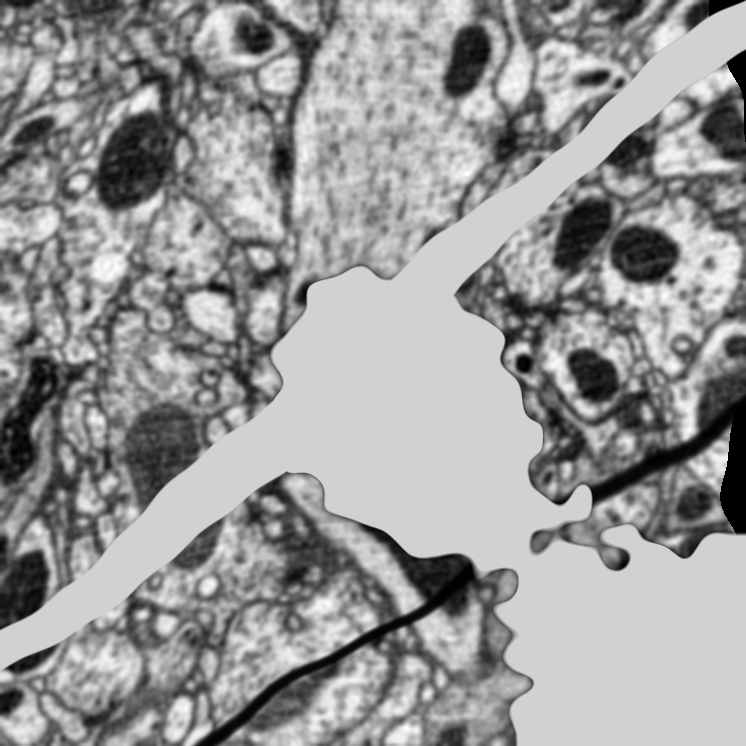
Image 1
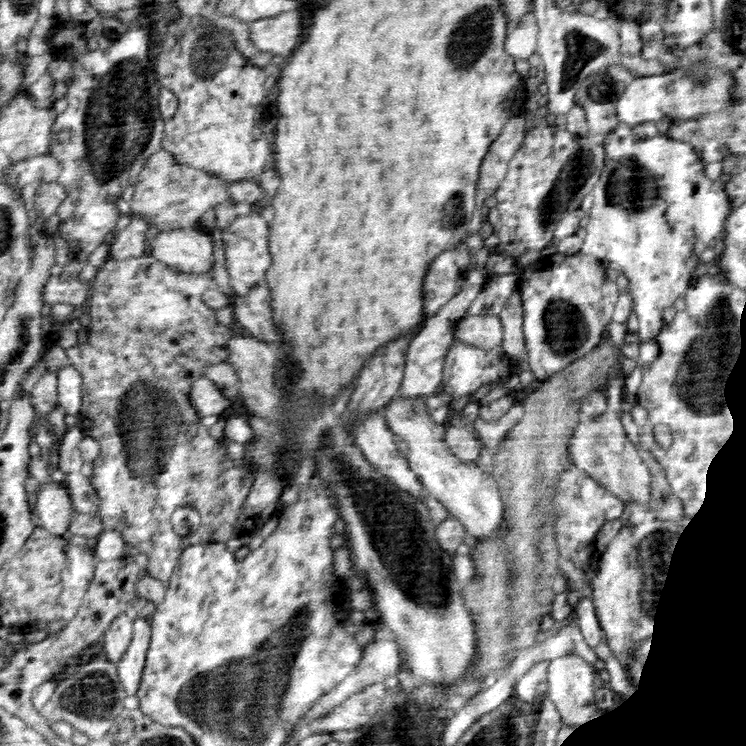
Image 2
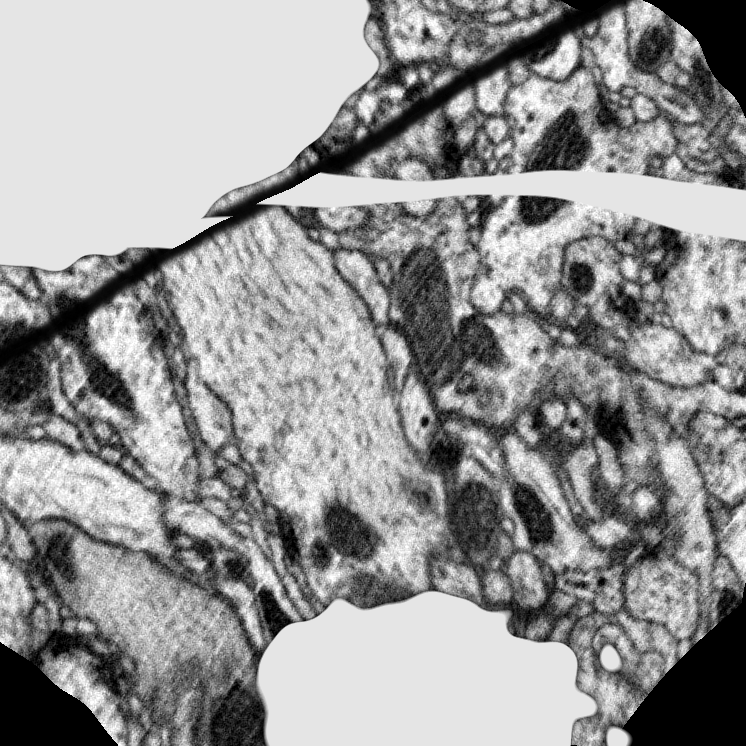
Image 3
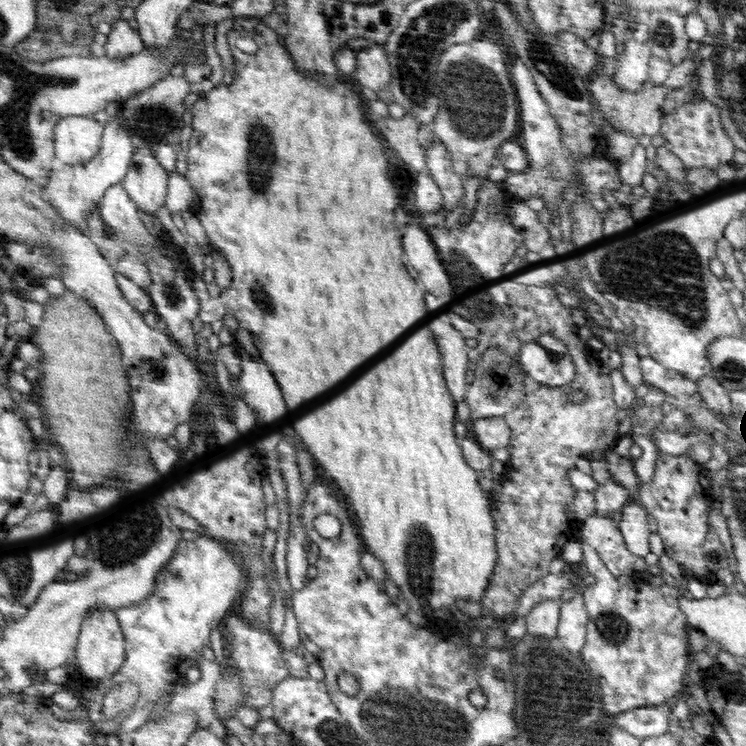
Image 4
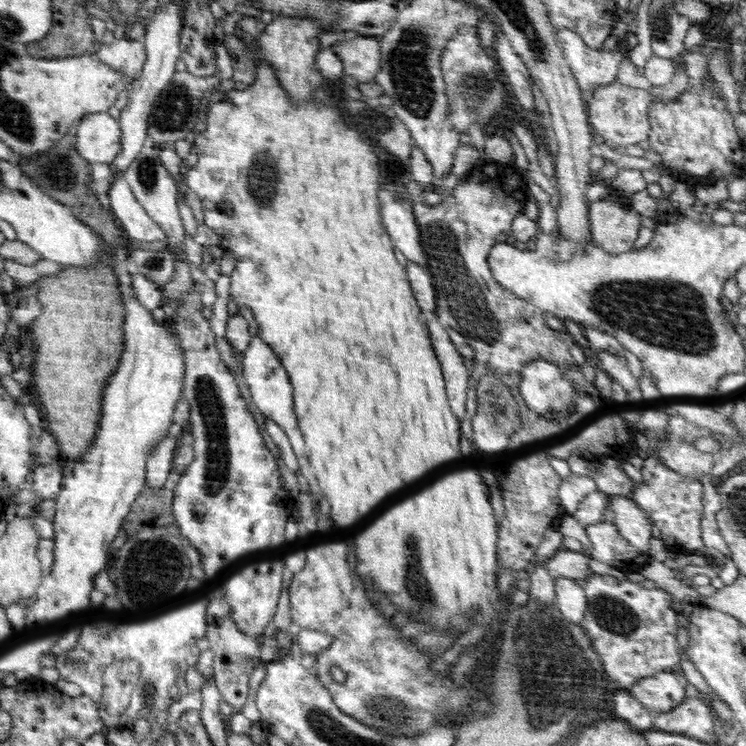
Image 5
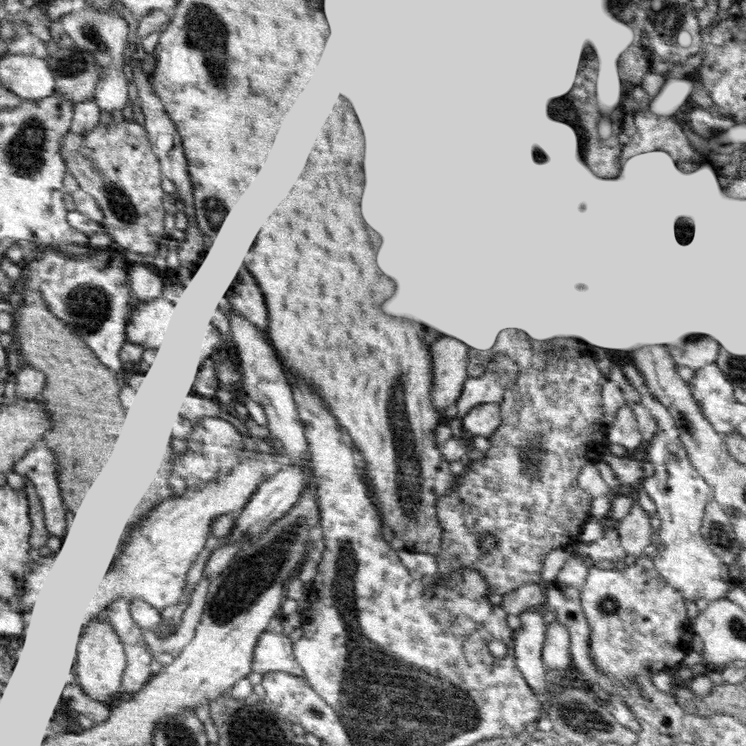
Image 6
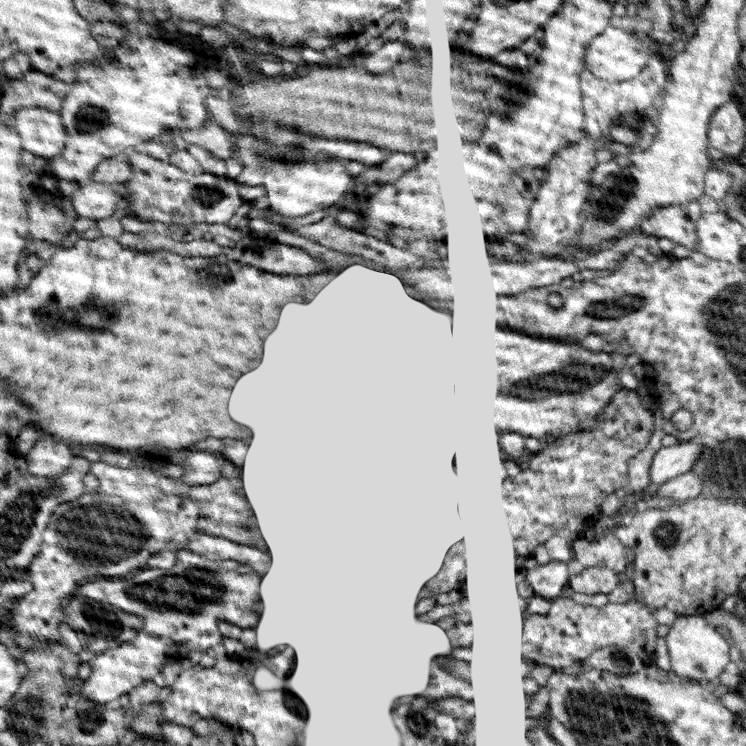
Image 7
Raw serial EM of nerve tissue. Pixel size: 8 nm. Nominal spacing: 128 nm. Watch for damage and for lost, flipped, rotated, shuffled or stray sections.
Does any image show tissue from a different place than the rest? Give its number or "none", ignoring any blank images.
none

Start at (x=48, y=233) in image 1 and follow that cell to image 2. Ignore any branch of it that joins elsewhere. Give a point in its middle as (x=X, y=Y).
(x=44, y=168)

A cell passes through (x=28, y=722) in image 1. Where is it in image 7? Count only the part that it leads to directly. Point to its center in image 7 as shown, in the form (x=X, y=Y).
(x=695, y=651)

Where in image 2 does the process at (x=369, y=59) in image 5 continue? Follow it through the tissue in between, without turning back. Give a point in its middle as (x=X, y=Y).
(x=272, y=35)

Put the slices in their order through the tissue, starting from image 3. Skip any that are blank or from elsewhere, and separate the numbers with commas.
3, 5, 4, 7, 6, 2, 1

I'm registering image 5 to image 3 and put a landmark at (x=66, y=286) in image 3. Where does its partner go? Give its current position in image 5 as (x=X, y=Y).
(x=237, y=591)

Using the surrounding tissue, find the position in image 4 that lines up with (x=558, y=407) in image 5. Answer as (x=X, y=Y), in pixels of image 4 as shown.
(x=558, y=373)

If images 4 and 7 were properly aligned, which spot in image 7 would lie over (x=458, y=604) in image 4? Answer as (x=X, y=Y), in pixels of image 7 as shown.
(x=640, y=395)

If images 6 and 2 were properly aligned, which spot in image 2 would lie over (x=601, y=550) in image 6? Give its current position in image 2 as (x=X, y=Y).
(x=83, y=526)

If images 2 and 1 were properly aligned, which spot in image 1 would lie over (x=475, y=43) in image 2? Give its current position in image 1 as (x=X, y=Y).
(x=465, y=88)

